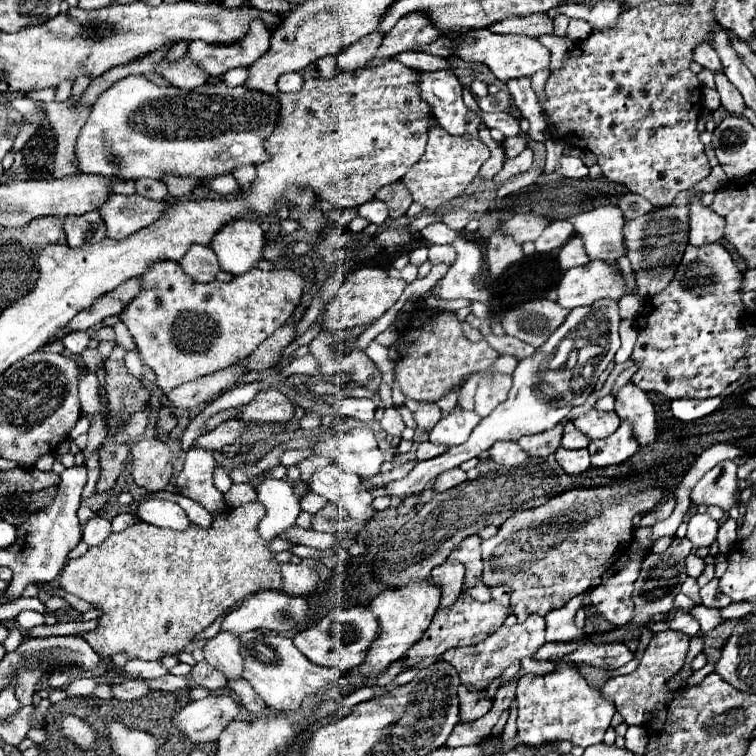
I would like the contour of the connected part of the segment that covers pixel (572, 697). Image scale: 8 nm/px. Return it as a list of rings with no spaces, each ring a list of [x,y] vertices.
[[[562,665],[548,675],[524,675],[516,687],[518,701],[518,741],[536,747],[548,741],[566,739],[582,749],[602,743],[610,719],[616,713],[614,705],[606,701],[598,689],[588,687],[584,677],[574,667]]]

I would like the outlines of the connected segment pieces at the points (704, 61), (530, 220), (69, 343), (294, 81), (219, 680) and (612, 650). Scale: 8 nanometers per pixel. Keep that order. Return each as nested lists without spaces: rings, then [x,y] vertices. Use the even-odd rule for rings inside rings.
[[[700,43],[694,49],[694,61],[710,71],[722,71],[722,63],[720,63],[716,51],[710,47],[710,43]]]
[[[518,213],[512,219],[502,221],[498,231],[504,233],[506,237],[512,237],[516,243],[526,243],[526,241],[536,241],[548,223],[550,221],[542,217],[530,213]]]
[[[72,331],[70,335],[64,335],[62,337],[62,343],[64,343],[64,347],[66,347],[66,351],[68,353],[80,353],[82,349],[86,349],[88,347],[88,341],[90,341],[90,337],[88,337],[88,333],[86,331]]]
[[[284,73],[280,79],[278,79],[278,89],[280,93],[294,93],[294,91],[300,91],[304,79],[300,73]]]
[[[200,661],[192,667],[192,673],[190,673],[194,685],[198,687],[204,687],[212,693],[218,693],[220,689],[226,687],[226,675],[222,671],[218,671],[216,667],[208,665],[206,661]]]
[[[586,643],[580,645],[576,651],[564,657],[564,662],[574,661],[574,663],[586,663],[592,667],[602,667],[602,669],[618,669],[632,661],[632,651],[624,643]]]

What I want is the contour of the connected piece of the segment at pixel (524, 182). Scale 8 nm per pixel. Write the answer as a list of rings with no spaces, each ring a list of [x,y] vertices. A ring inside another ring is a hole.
[[[536,161],[536,163],[534,163],[526,173],[518,173],[518,175],[510,177],[510,179],[508,179],[500,189],[498,189],[498,197],[512,195],[512,193],[516,193],[516,191],[520,191],[520,189],[532,185],[532,183],[542,175],[542,167],[544,167],[544,163]]]

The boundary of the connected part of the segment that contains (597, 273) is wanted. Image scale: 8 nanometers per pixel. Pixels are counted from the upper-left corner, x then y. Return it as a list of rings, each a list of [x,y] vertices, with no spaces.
[[[590,261],[582,267],[568,269],[560,279],[556,293],[556,303],[560,307],[574,309],[580,305],[590,305],[602,297],[620,299],[626,295],[626,285],[618,267]]]

